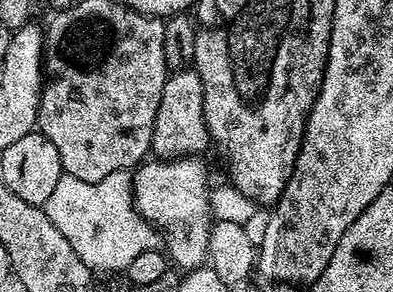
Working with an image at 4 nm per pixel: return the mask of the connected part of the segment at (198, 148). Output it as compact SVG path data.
M192 68L174 69L165 79L163 96L159 100L159 112L155 112L152 153L161 160L191 158L204 155L204 150L207 148L210 149L210 146L209 129L205 123L205 113L203 112L203 86L199 80L197 71Z

